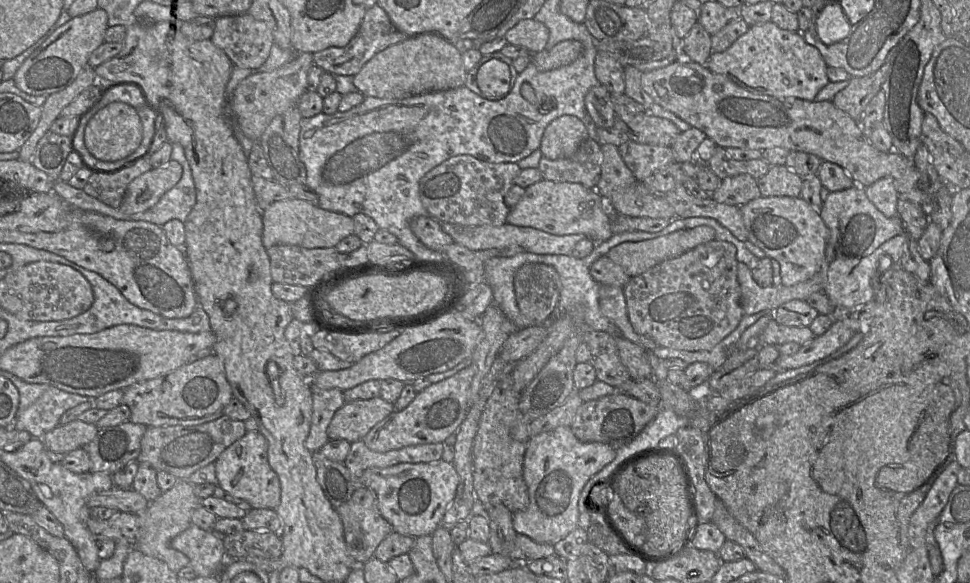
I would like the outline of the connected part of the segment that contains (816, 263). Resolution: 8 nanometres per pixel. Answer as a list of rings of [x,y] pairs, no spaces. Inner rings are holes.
[[[759,196],[740,206],[748,241],[758,246],[766,257],[780,264],[778,283],[791,286],[810,279],[821,270],[829,239],[829,229],[820,212],[802,197]]]

